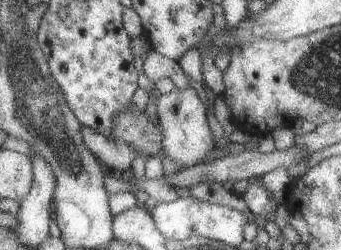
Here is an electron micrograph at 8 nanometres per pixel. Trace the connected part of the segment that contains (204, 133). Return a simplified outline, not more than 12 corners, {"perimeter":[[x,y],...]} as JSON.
{"perimeter":[[174,88],[158,98],[164,156],[193,167],[215,150],[206,104]]}

